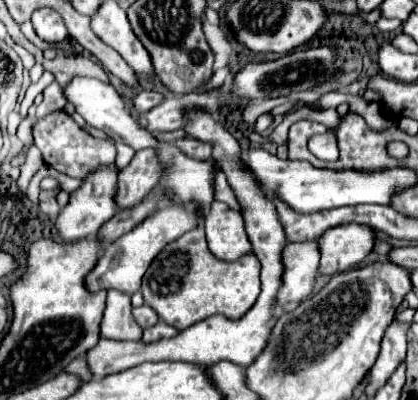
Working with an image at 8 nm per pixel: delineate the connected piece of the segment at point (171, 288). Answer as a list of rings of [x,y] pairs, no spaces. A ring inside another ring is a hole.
[[[199,226],[183,234],[175,242],[167,244],[155,256],[155,260],[143,276],[141,294],[145,298],[145,304],[149,304],[159,314],[159,320],[171,324],[177,330],[185,330],[213,314],[241,318],[255,304],[261,292],[259,268],[261,264],[253,254],[247,254],[237,262],[225,262],[211,256],[203,226]],[[179,250],[187,254],[177,254]]]

